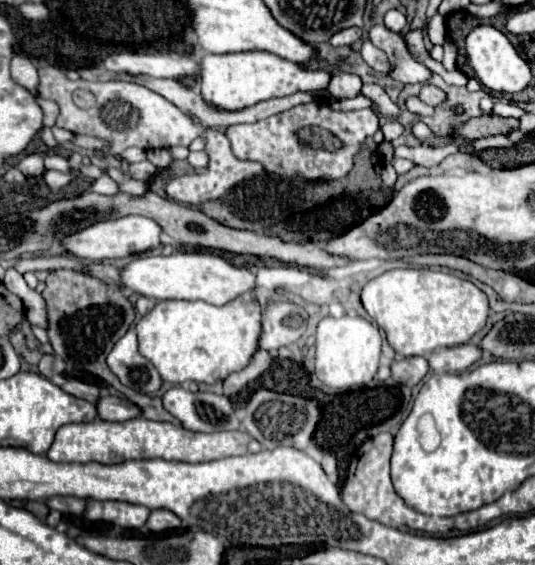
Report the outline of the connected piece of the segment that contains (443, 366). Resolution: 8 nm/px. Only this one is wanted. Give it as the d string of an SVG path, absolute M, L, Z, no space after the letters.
M462 344L454 348L442 348L434 350L428 356L428 364L434 372L462 372L468 370L478 358L482 356L482 350L474 344Z

